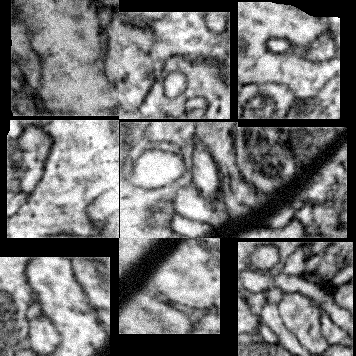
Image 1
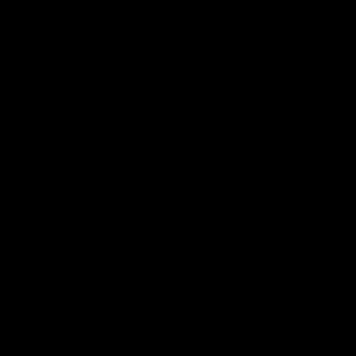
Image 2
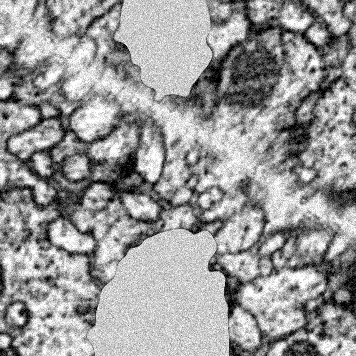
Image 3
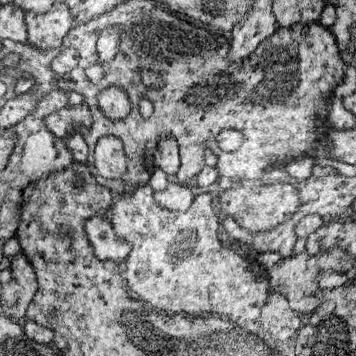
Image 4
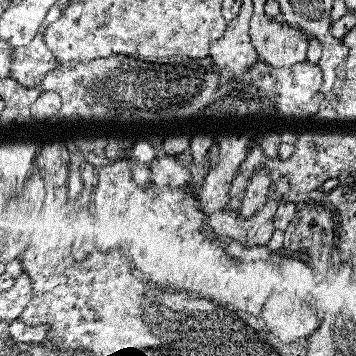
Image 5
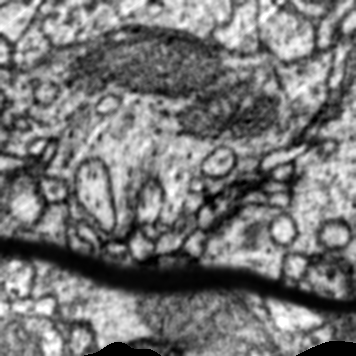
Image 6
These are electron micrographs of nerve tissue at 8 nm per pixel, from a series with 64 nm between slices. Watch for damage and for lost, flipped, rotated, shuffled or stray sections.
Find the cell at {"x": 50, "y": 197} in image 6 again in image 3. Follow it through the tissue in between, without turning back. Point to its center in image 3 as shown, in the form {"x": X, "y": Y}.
{"x": 41, "y": 162}

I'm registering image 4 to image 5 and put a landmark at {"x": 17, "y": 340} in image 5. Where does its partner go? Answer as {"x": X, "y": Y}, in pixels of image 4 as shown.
{"x": 28, "y": 335}

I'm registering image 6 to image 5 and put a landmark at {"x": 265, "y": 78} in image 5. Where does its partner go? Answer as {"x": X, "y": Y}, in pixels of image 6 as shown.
{"x": 272, "y": 72}

